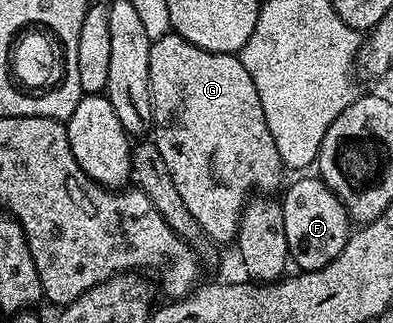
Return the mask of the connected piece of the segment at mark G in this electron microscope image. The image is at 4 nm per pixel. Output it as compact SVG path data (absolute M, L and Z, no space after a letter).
M170 32L164 34L162 38L155 38L151 41L151 56L149 57L149 91L151 92L151 108L153 109L153 128L151 131L151 141L159 148L159 156L163 156L163 161L167 164L168 171L171 172L171 180L175 180L175 188L179 192L179 197L183 204L187 204L191 216L199 220L199 228L208 238L213 239L218 244L224 242L232 243L237 237L237 225L241 219L241 209L245 206L250 197L252 186L258 186L258 191L273 192L281 182L283 167L279 160L279 152L275 152L275 142L271 140L271 132L267 128L267 120L263 116L263 104L259 104L259 92L255 92L255 84L251 76L247 76L247 68L243 68L240 57L236 53L220 54L219 52L205 51L195 44L189 43L183 36Z

